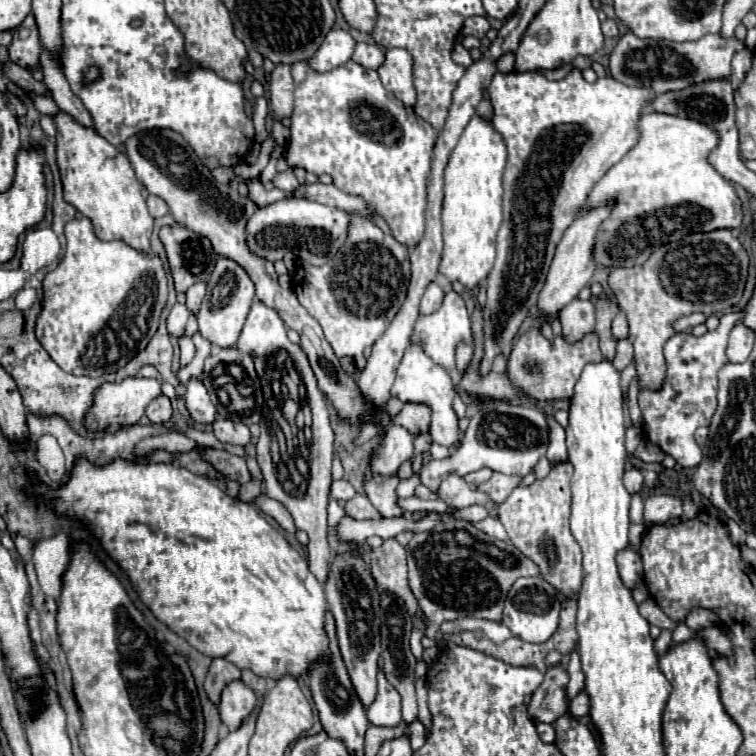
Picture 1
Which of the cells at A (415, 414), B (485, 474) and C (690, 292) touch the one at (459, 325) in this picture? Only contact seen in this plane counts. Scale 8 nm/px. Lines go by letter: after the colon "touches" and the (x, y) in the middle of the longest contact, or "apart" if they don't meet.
A: apart
B: apart
C: apart

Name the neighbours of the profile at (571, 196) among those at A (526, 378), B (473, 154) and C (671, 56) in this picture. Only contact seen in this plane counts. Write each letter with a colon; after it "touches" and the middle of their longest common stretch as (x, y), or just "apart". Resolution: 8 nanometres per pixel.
A: touches (514, 339)
B: touches (502, 204)
C: touches (630, 85)

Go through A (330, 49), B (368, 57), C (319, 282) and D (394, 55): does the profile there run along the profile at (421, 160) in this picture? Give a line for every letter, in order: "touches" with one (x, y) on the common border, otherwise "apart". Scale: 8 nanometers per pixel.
A: touches (329, 70)
B: touches (362, 65)
C: touches (397, 240)
D: touches (390, 91)

